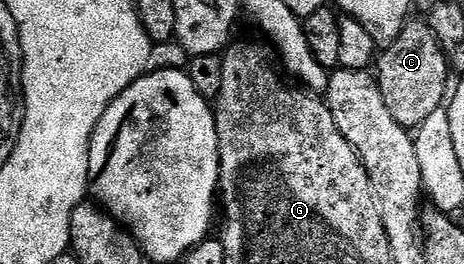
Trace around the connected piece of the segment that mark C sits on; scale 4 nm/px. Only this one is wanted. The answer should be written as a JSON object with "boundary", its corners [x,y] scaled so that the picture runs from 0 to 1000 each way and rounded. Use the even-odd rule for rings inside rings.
{"boundary":[[[899,68],[875,87],[858,140],[821,186],[810,227],[813,258],[810,299],[823,345],[828,402],[845,417],[845,447],[853,447],[862,477],[877,492],[899,492],[935,417],[955,405],[966,364],[966,212],[940,129],[931,129],[925,87],[909,80],[907,91]]]}

